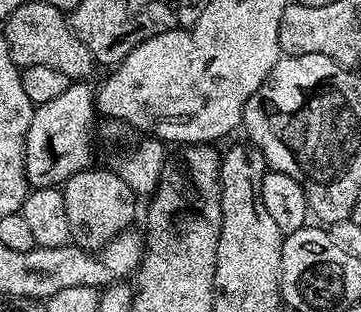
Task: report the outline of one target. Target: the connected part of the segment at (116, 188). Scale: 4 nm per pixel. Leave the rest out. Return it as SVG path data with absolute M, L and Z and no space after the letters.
M86 168L65 181L63 189L67 200L67 221L71 224L73 242L83 250L98 251L116 234L134 225L133 213L137 210L138 195L113 170Z

